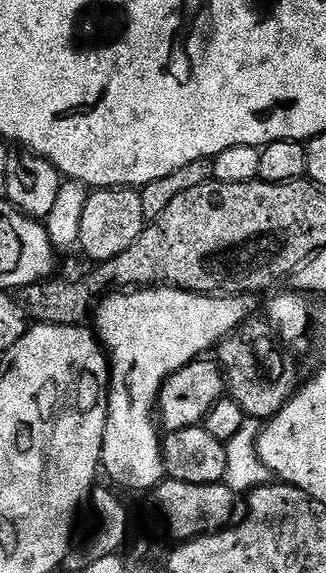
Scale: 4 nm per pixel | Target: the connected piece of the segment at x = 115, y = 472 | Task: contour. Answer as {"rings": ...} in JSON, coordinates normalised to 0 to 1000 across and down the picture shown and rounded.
{"rings":[[[528,499],[359,508],[325,515],[291,538],[294,588],[340,637],[310,817],[362,853],[408,850],[420,859],[445,859],[454,852],[479,853],[509,836],[494,791],[500,761],[475,731],[482,696],[506,661],[537,653],[537,646],[561,646],[561,639],[626,623],[638,607],[663,609],[690,588],[767,557],[770,546],[752,525],[761,522],[739,513],[681,520]]]}

